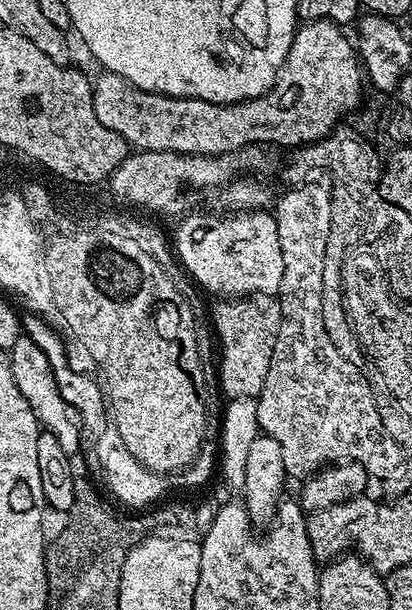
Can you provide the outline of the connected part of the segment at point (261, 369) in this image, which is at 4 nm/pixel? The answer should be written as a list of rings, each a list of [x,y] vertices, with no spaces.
[[[250,295],[248,297],[225,297],[211,311],[211,327],[219,344],[219,387],[226,391],[230,400],[249,398],[256,400],[263,385],[267,381],[267,373],[271,369],[271,357],[275,353],[275,341],[279,337],[281,324],[280,298],[271,295]]]

